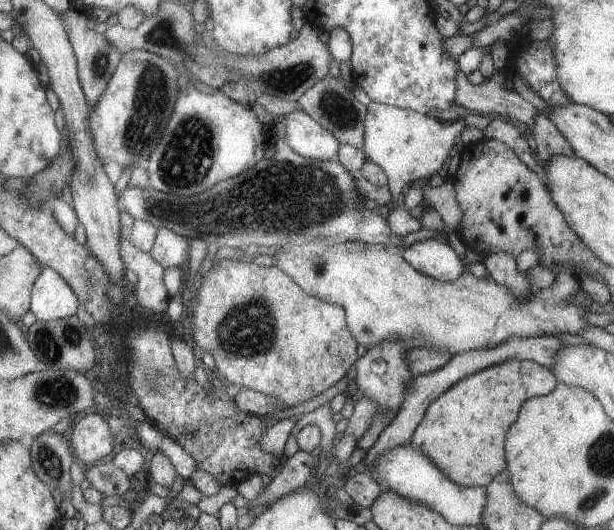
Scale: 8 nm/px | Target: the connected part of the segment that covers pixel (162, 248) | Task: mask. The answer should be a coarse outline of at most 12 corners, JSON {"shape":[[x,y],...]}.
{"shape":[[158,228],[149,254],[160,267],[188,259],[188,238]]}

